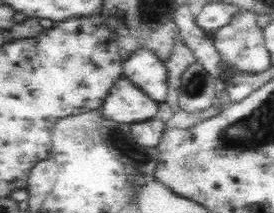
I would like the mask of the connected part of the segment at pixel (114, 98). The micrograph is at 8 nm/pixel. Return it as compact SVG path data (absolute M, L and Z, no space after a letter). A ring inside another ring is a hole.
M125 75L119 76L109 87L99 111L107 120L129 123L136 126L139 121L156 117L159 103L148 97Z

